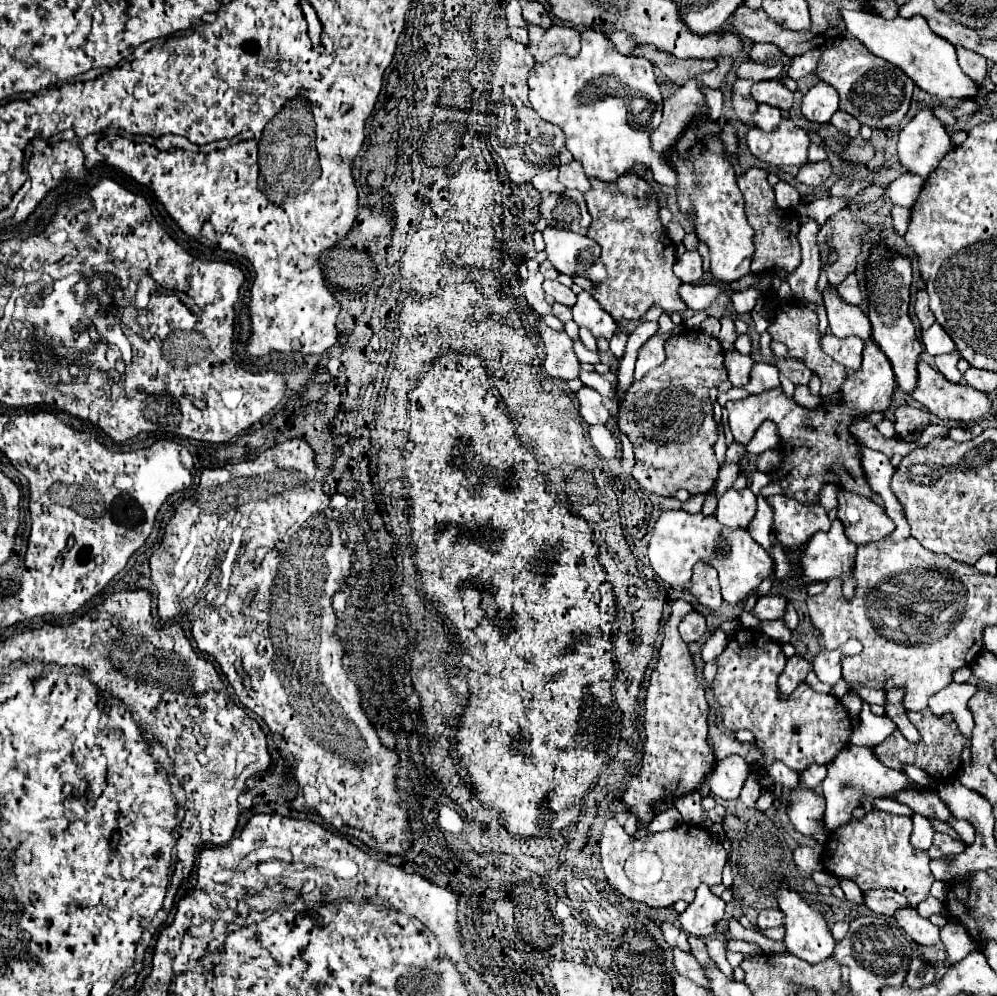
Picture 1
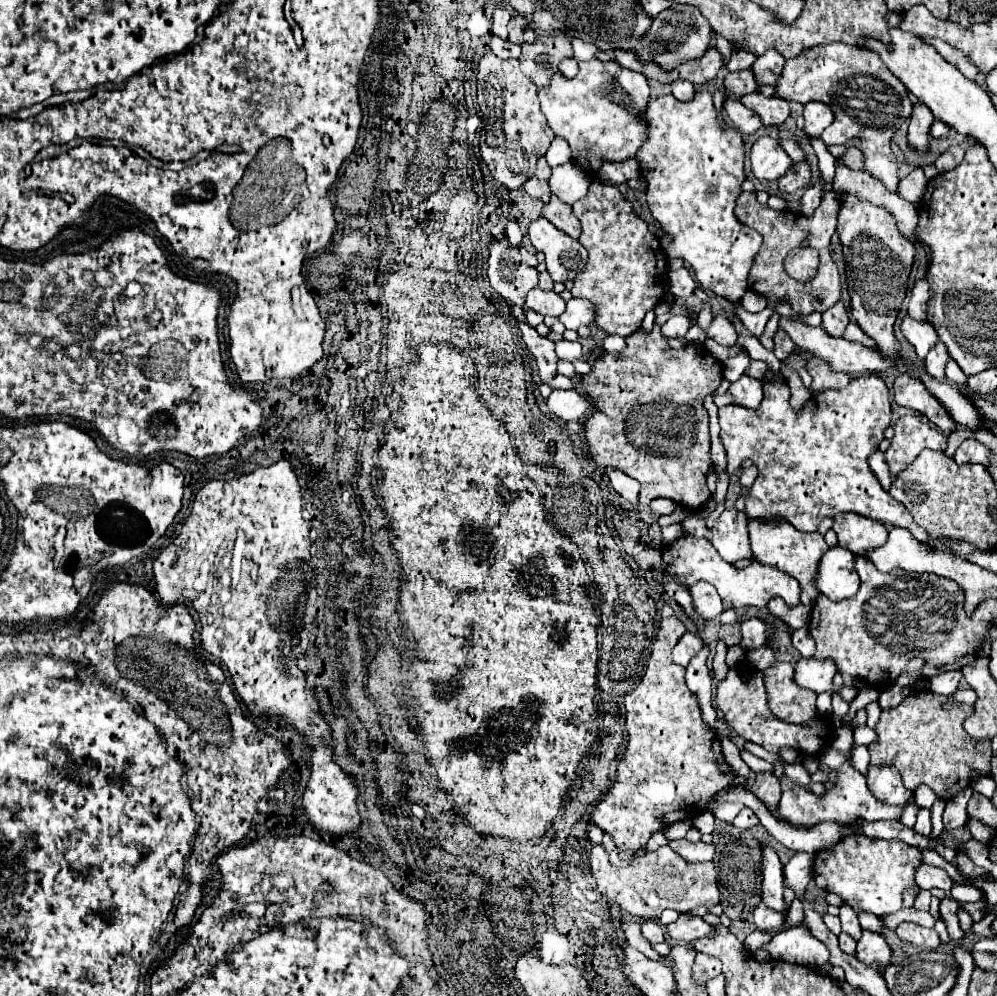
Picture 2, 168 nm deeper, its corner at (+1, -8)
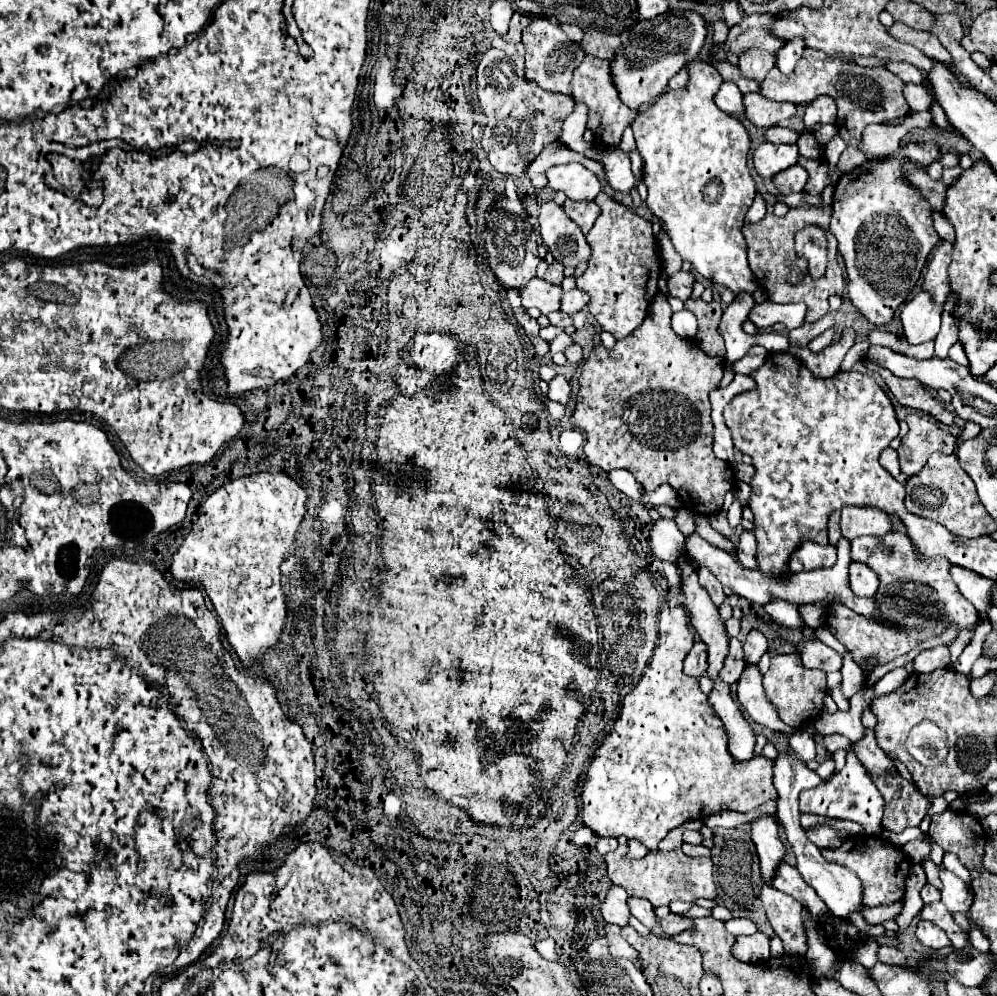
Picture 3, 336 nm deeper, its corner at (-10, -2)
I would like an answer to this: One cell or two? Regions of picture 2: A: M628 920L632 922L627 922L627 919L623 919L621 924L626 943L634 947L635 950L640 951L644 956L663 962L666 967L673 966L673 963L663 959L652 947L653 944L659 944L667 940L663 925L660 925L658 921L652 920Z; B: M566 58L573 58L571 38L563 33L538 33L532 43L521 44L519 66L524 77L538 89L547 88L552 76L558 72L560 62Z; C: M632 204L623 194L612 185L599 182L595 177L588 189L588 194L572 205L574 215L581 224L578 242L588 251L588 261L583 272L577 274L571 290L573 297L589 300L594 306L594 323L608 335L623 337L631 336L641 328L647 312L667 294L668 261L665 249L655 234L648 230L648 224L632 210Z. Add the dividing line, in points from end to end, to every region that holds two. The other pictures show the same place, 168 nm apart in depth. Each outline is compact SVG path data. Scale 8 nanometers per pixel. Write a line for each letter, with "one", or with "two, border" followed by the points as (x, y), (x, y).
A: two, border (640, 921), (640, 933), (651, 945)
B: one
C: one

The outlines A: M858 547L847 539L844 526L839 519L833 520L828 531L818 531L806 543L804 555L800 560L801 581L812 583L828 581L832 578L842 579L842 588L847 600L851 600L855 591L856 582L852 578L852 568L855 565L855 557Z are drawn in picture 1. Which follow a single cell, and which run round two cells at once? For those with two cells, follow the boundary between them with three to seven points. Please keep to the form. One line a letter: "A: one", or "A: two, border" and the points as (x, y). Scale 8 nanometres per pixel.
A: one

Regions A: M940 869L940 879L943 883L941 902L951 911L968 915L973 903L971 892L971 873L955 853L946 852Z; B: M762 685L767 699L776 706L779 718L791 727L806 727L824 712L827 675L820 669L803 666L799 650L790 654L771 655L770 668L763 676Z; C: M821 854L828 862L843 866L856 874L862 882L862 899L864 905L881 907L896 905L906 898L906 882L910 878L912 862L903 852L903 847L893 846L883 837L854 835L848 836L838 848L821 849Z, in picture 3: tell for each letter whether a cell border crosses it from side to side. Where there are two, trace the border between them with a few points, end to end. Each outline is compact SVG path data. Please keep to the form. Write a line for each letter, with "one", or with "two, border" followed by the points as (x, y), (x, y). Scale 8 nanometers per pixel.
A: two, border (941, 868), (954, 873), (969, 885)
B: one
C: one

